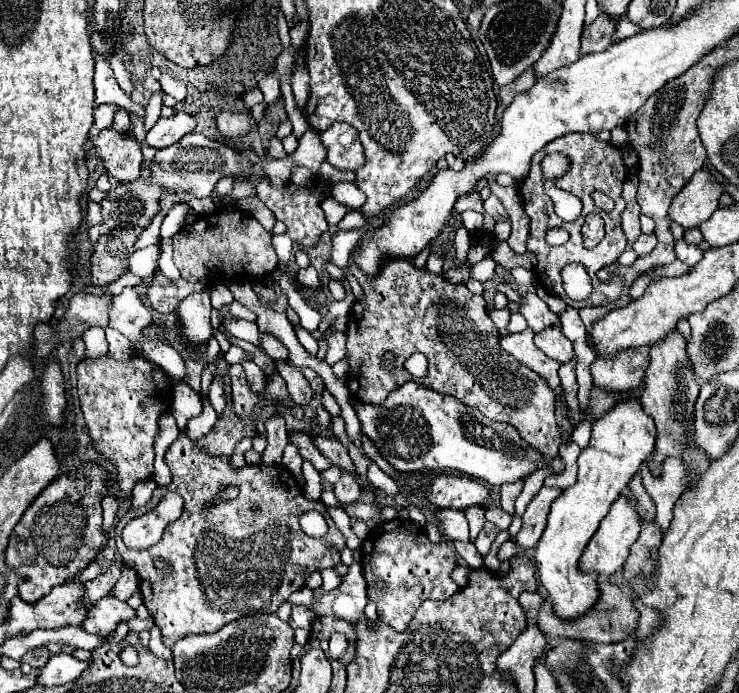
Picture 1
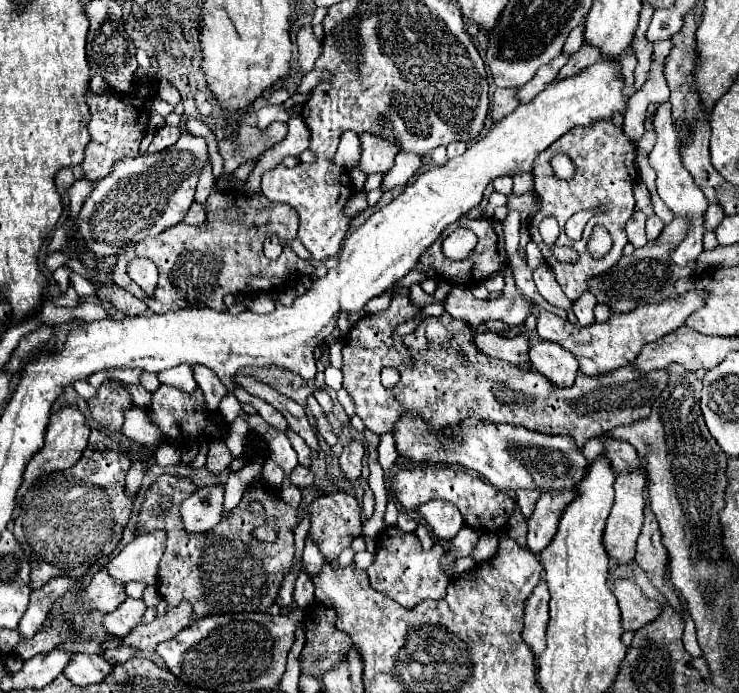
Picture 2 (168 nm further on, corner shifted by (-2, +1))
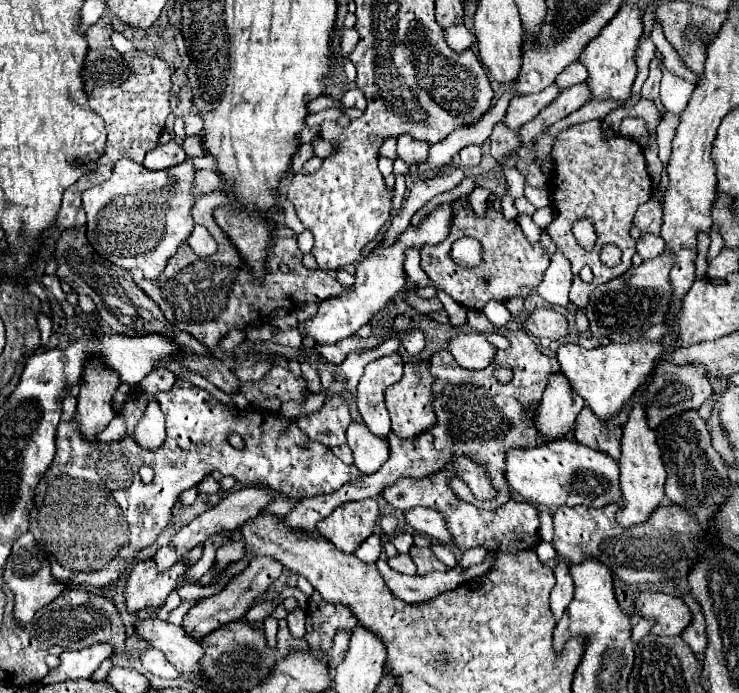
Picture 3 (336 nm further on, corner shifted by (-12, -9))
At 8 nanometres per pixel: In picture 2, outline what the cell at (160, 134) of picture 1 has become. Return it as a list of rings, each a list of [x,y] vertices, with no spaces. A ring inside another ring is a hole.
[[[164,126],[162,130],[158,130],[158,132],[154,134],[152,144],[148,146],[148,154],[160,152],[160,150],[164,150],[164,148],[172,146],[172,144],[174,144],[178,138],[180,138],[180,130],[172,128],[172,126]]]

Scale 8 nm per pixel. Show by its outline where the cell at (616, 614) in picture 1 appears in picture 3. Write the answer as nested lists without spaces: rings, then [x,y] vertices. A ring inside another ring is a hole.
[[[642,592],[634,600],[634,610],[640,618],[656,622],[650,630],[656,636],[678,636],[690,624],[688,606],[676,596]]]

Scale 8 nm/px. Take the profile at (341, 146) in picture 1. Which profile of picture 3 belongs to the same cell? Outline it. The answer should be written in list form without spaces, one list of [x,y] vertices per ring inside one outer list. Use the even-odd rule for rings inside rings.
[[[400,134],[396,140],[396,152],[398,158],[406,162],[406,166],[412,166],[414,162],[422,162],[428,158],[428,144],[414,140],[410,134]]]

